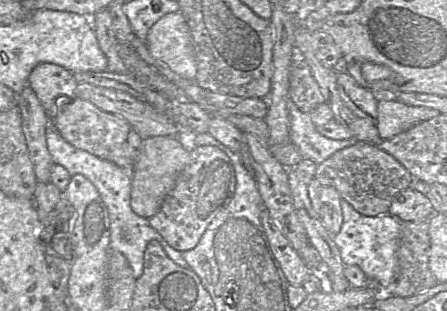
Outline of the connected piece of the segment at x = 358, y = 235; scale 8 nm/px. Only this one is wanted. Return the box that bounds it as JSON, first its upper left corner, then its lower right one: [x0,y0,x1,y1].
[333,200,403,289]

